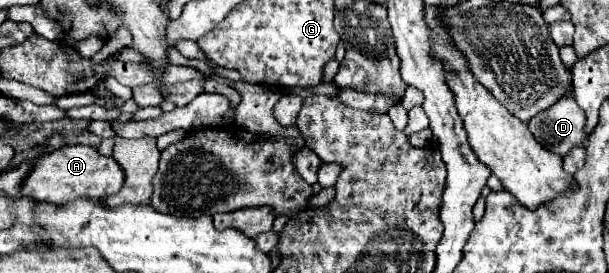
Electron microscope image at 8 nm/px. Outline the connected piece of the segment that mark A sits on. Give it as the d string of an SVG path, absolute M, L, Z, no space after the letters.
M64 146L54 150L48 156L42 156L36 164L30 176L26 178L22 186L22 194L34 196L36 200L42 202L52 202L52 204L68 204L70 200L76 198L108 198L116 192L120 192L124 184L124 172L120 164L112 156L102 156L98 154L96 148L92 146Z

